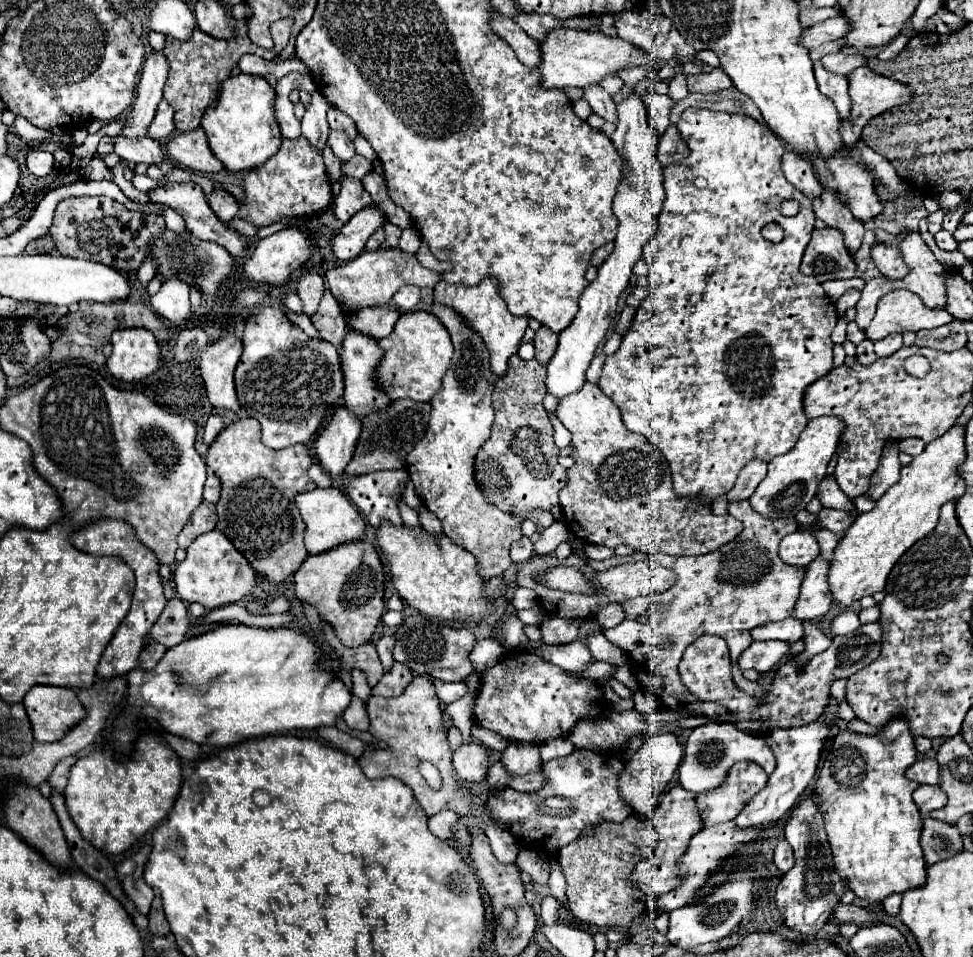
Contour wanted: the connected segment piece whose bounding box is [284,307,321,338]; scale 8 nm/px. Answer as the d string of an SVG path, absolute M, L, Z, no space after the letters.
M286 307L284 310L291 322L299 326L310 338L321 338L308 316L289 311Z

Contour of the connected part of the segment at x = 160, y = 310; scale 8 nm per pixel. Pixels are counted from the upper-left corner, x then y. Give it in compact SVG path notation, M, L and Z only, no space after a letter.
M170 278L170 282L162 284L162 288L150 298L152 310L168 322L184 324L190 320L190 300L188 300L188 286Z

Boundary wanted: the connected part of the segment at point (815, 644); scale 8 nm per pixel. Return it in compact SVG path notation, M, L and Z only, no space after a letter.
M810 620L802 622L804 624L804 642L806 642L806 650L798 656L800 664L806 664L806 660L810 660L812 656L818 654L818 650L826 650L830 646L830 638Z

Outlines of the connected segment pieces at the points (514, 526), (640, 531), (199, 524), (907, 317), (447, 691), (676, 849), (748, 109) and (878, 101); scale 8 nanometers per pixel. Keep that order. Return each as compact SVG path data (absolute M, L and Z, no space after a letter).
M434 304L432 312L450 332L456 352L452 366L442 380L440 392L430 402L432 412L426 436L406 456L406 464L422 504L440 518L442 528L452 542L474 554L478 562L478 574L484 582L488 582L496 576L502 576L504 570L510 568L510 546L522 538L522 520L492 506L474 480L474 458L490 438L490 428L494 422L490 398L494 380L482 338L478 338L474 330L448 306Z
M586 382L578 394L570 394L560 400L556 410L558 420L572 434L570 456L574 458L574 466L568 468L566 486L560 490L560 506L564 512L564 522L568 530L586 540L586 544L602 544L608 548L616 548L620 544L638 548L642 552L666 552L672 556L700 556L738 538L744 530L742 522L732 516L716 516L712 514L710 500L694 500L686 496L678 496L672 488L670 466L658 448L650 446L646 438L634 434L622 426L618 408L610 398L602 394L596 384Z
M202 502L192 516L188 518L184 530L178 536L178 546L188 548L200 534L206 534L216 528L216 506L210 502Z
M896 290L878 300L876 316L872 322L862 328L866 340L878 342L892 332L918 332L924 328L938 328L952 322L946 310L926 310L922 302L918 302L916 294L908 290Z
M434 680L436 686L436 694L444 704L452 704L456 700L460 700L466 694L466 684L464 682L442 682L442 680Z
M672 786L664 794L664 798L660 802L660 808L654 812L654 816L650 820L652 820L656 832L658 832L658 848L656 848L652 858L638 863L634 872L630 874L630 882L634 882L648 896L660 896L660 894L672 892L674 888L680 886L680 872L678 872L680 858L686 854L690 838L694 834L698 834L700 830L704 830L704 824L700 820L694 794L686 792L682 786Z
M726 88L714 94L688 94L686 98L674 102L672 112L670 112L670 124L676 126L680 114L690 108L690 106L702 106L708 110L722 110L722 112L736 112L736 114L746 114L752 116L754 120L762 122L760 110L756 108L754 102L750 102L750 98L744 98L742 92L738 92L736 88Z
M866 66L854 70L854 72L848 76L848 82L850 82L852 110L850 110L850 118L846 118L840 128L842 140L844 140L848 146L852 146L852 144L858 142L858 138L860 138L860 134L862 134L862 128L866 126L866 122L868 122L872 116L878 116L878 114L882 114L882 112L886 112L886 110L890 110L890 108L894 108L894 106L902 106L902 104L906 104L906 102L912 98L908 86L898 84L898 82L894 82L894 80L890 80L890 78L878 76L878 74L874 74L872 70L868 70Z

